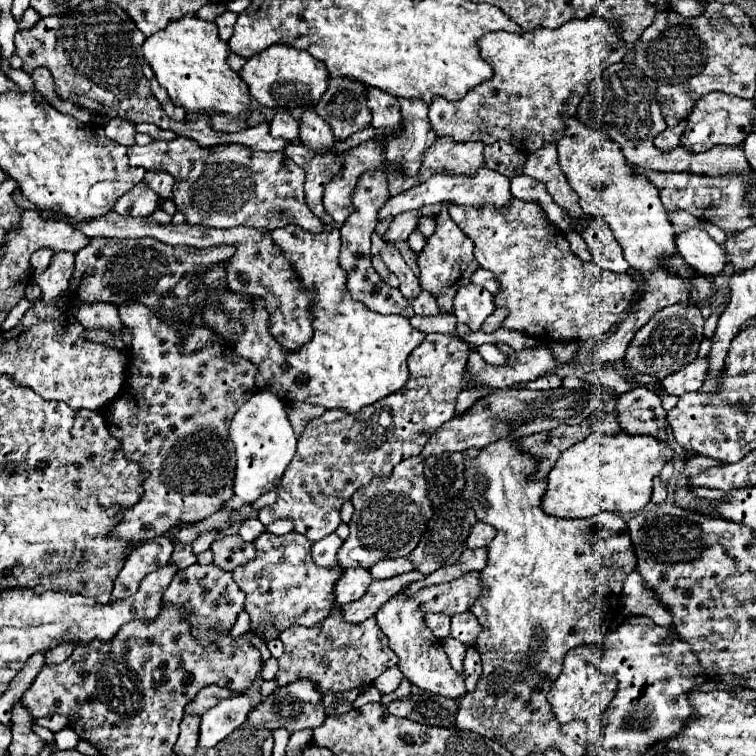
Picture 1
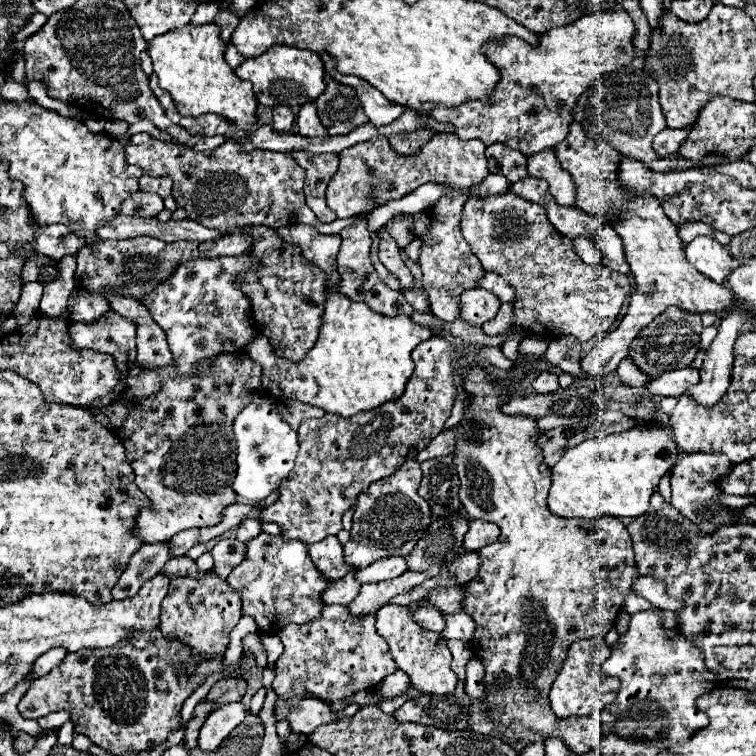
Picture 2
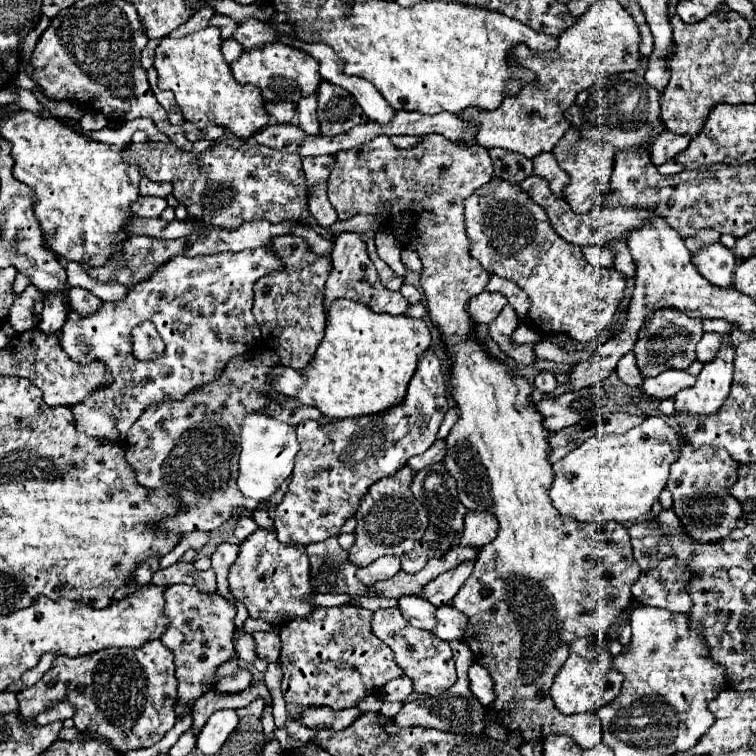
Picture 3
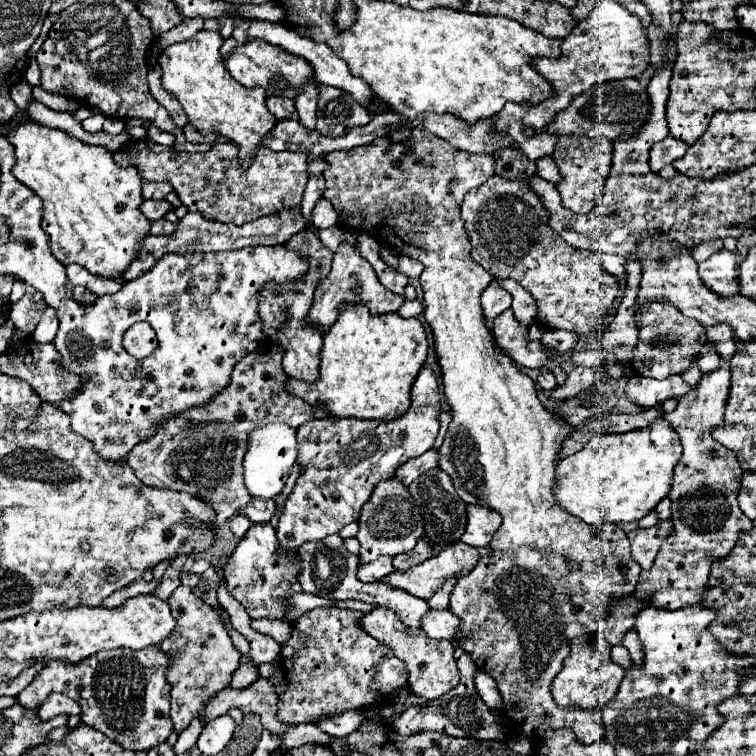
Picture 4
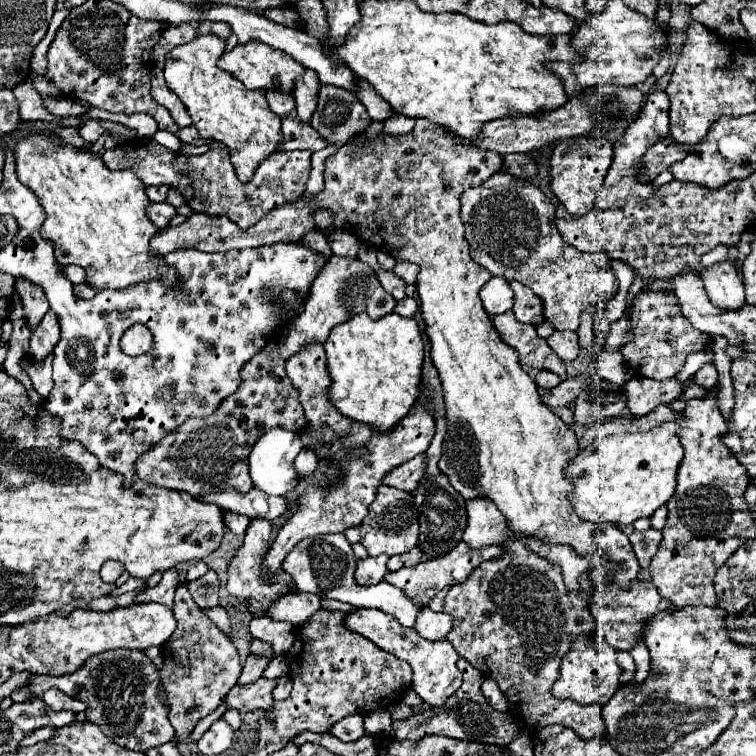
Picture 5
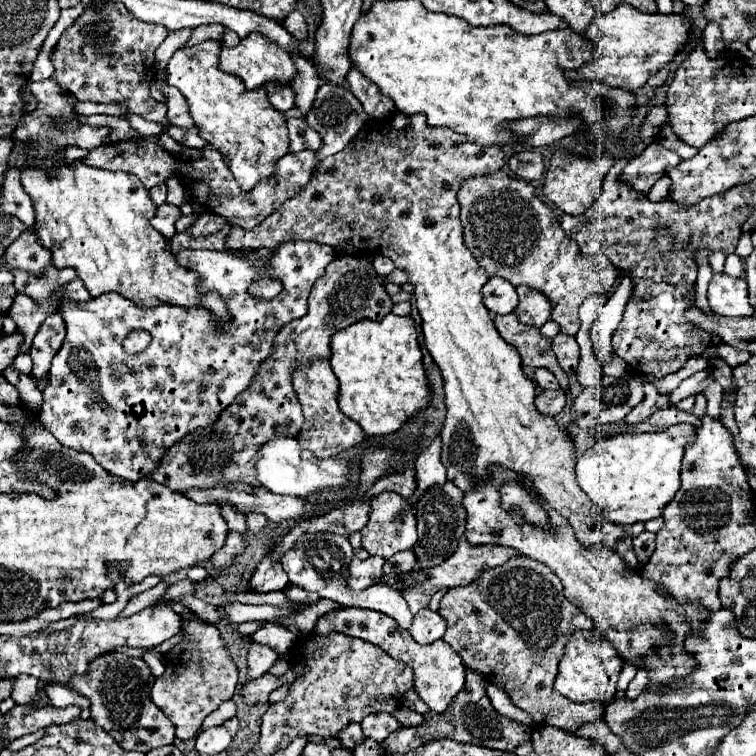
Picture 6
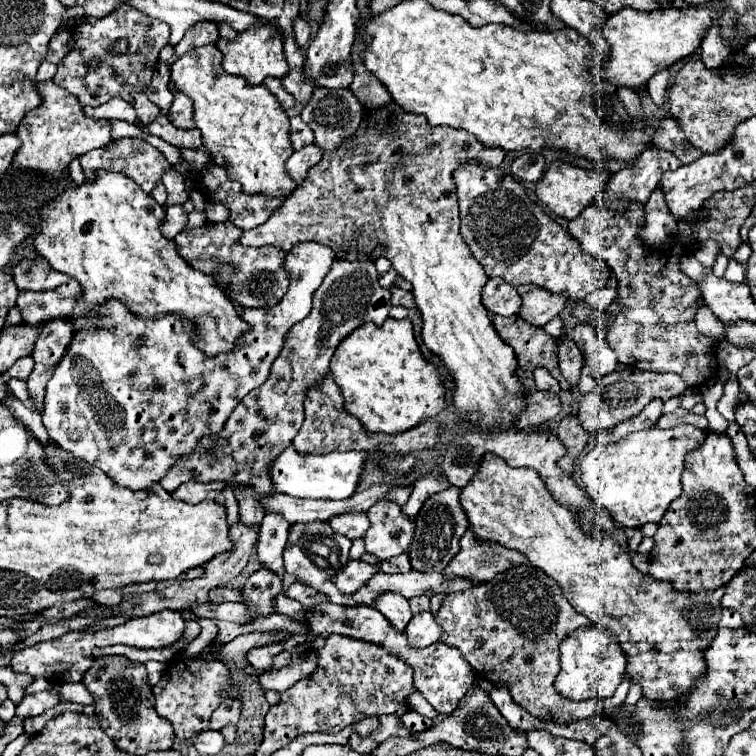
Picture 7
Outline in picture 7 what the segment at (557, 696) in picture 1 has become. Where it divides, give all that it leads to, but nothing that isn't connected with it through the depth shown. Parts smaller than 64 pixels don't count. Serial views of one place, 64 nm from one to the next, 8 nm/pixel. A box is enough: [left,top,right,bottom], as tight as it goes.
[554,626,626,700]

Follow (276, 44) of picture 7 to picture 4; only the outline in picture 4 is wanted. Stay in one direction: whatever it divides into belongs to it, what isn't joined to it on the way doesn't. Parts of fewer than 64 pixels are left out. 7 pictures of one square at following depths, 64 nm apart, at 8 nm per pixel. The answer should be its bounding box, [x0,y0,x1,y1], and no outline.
[224,40,316,100]

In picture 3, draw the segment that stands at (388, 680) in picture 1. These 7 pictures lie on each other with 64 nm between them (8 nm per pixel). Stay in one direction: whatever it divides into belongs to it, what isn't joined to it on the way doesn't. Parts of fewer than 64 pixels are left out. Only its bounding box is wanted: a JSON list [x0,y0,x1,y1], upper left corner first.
[382,674,412,702]

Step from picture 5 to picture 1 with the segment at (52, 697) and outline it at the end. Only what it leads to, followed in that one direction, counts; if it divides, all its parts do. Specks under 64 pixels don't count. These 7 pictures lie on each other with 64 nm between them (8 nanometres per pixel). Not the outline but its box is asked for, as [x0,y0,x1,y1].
[34,716,68,734]

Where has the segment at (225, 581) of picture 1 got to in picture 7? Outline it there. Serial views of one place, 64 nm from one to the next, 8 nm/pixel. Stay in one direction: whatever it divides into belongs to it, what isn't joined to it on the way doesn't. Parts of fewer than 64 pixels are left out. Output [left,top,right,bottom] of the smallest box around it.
[152,644,232,740]

